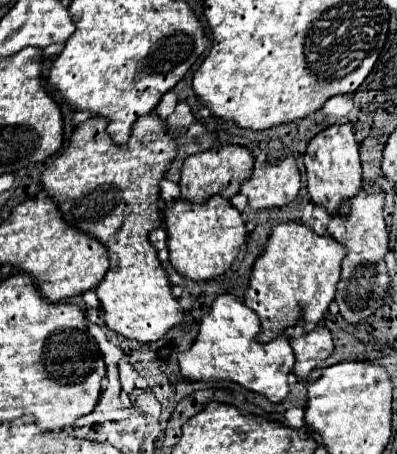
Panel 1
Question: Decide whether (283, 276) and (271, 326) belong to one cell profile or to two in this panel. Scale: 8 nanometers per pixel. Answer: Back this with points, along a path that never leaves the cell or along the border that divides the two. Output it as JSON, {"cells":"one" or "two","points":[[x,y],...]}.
{"cells":"one","points":[[286,310]]}

